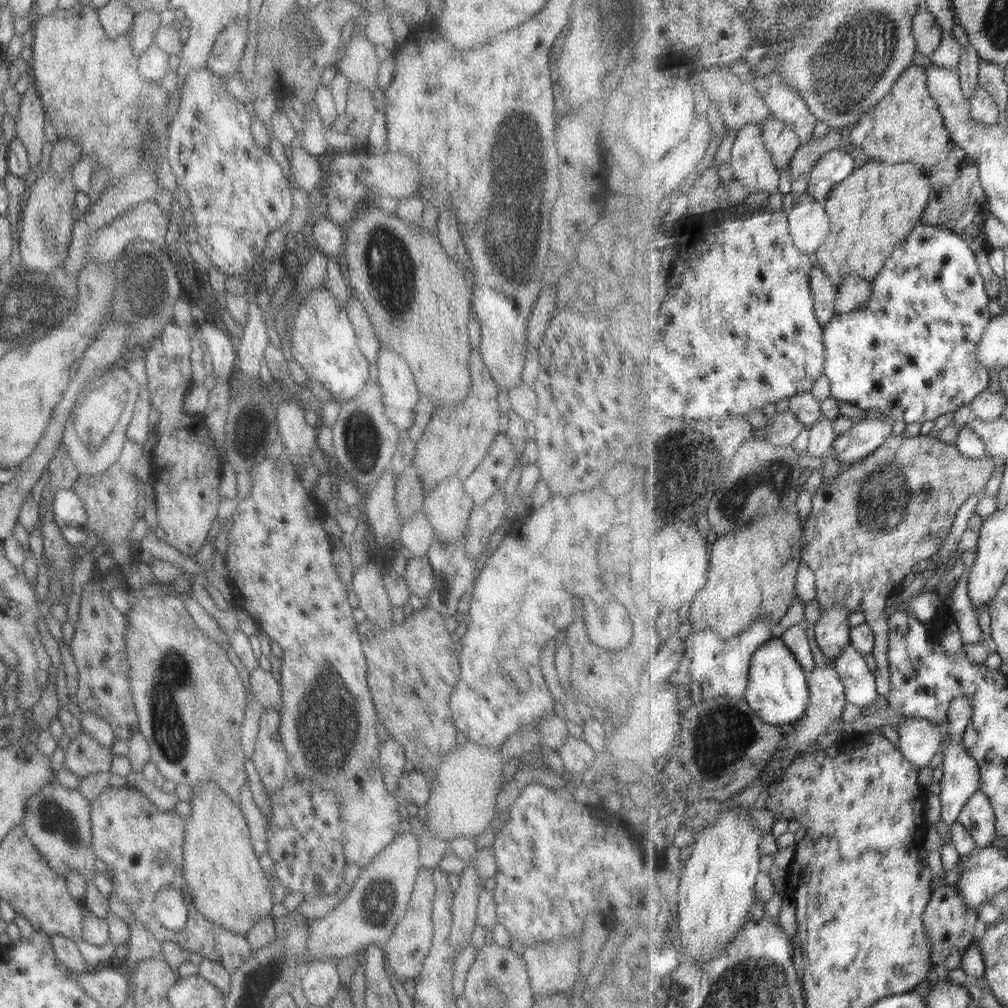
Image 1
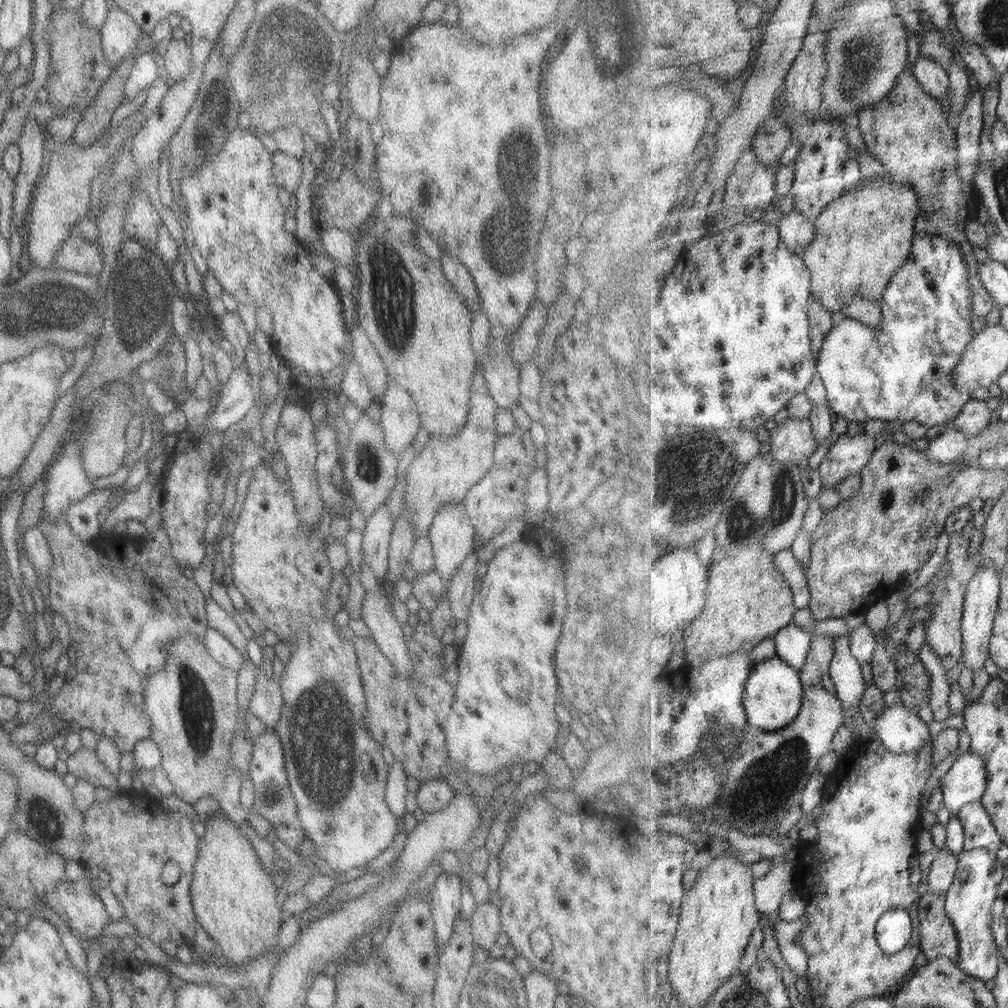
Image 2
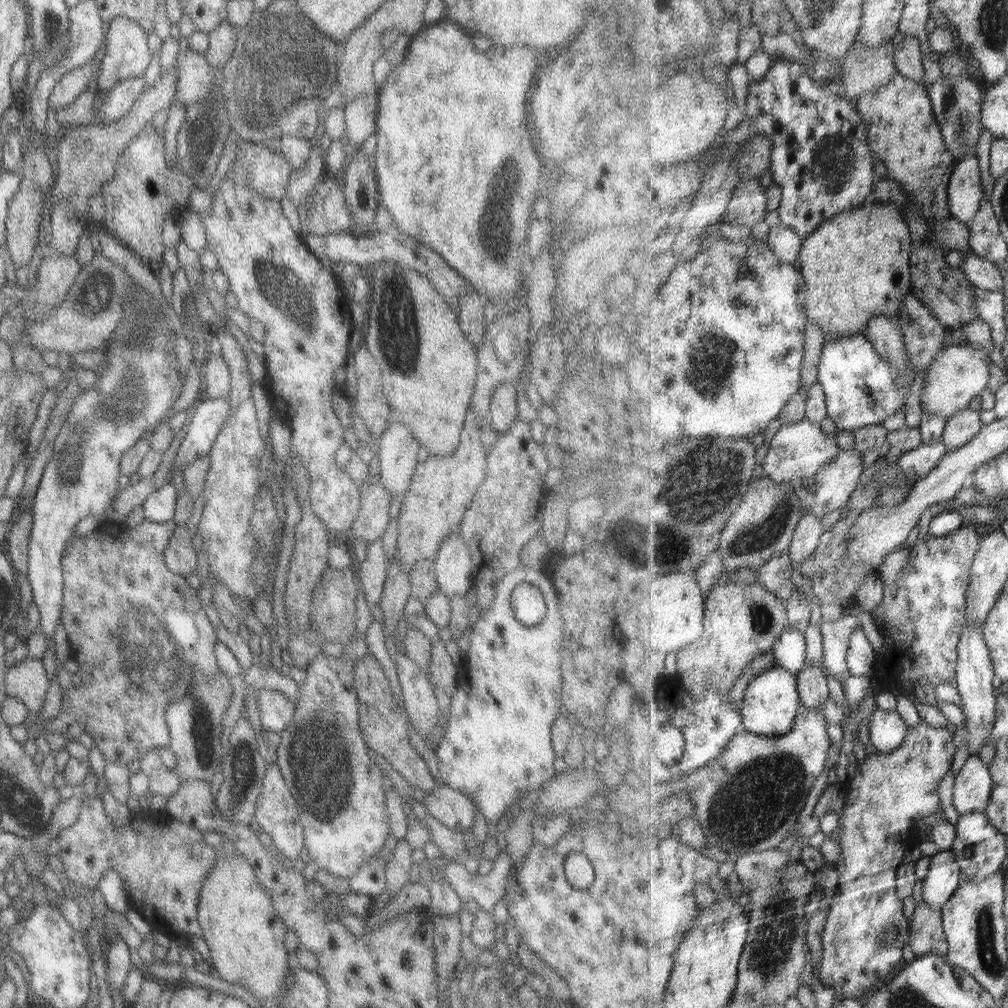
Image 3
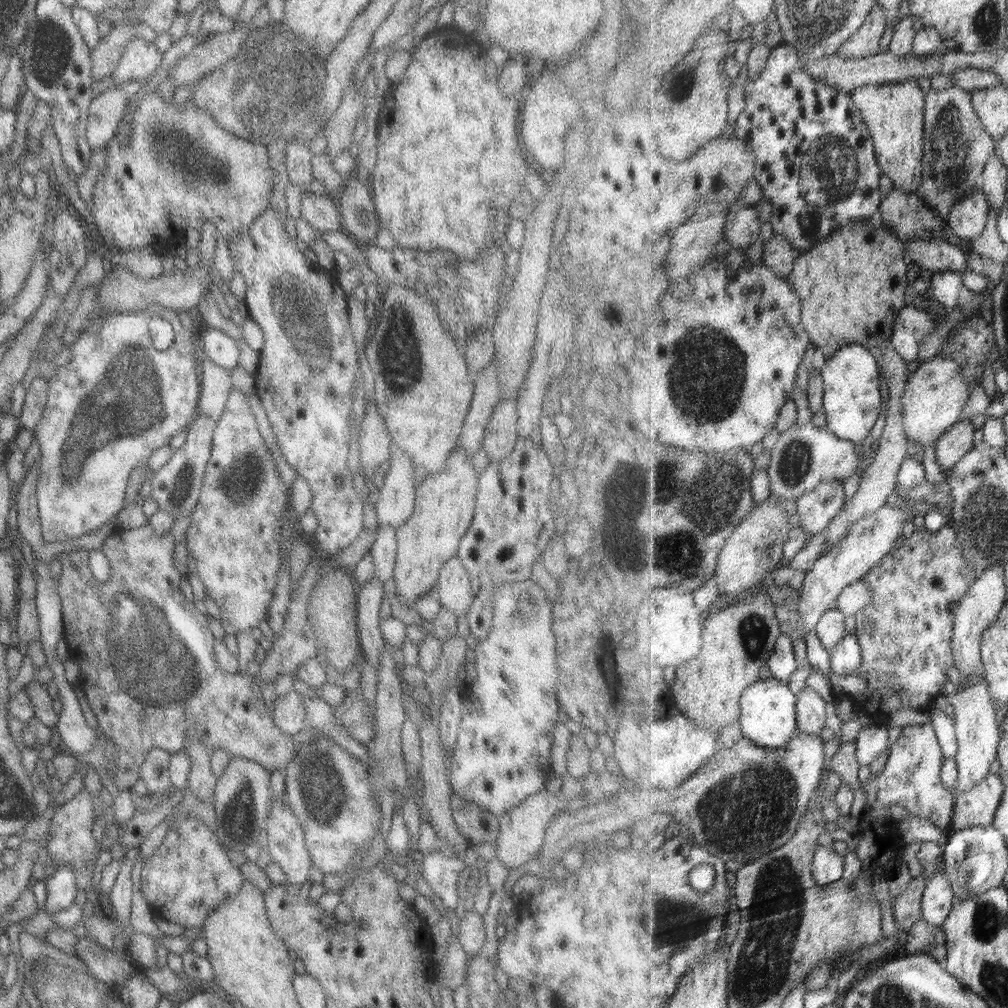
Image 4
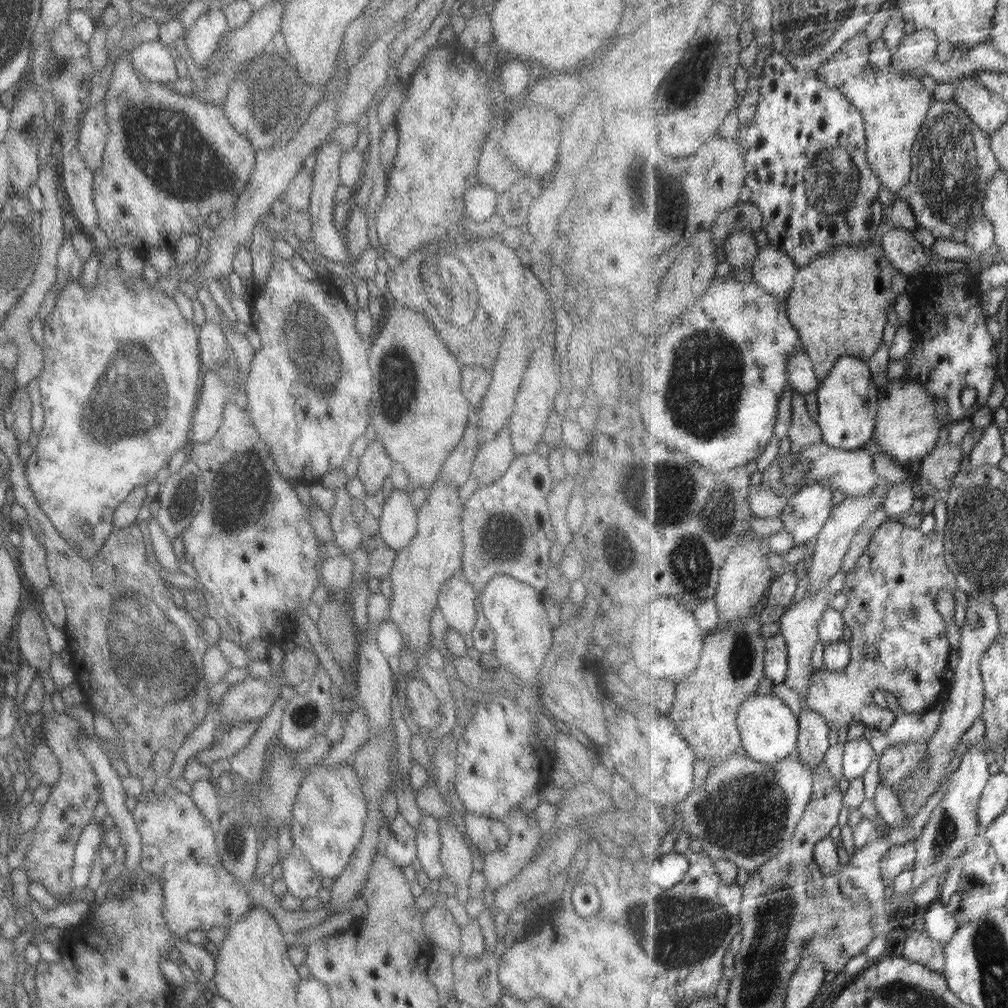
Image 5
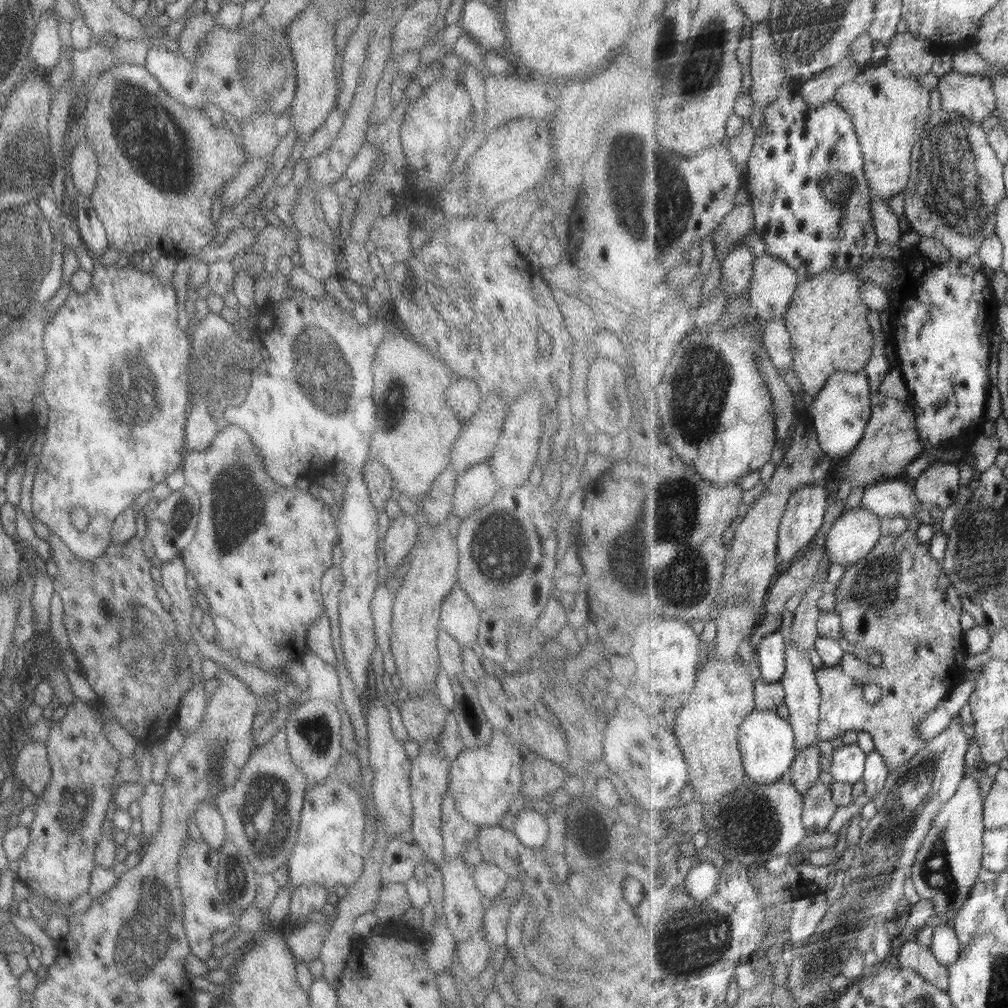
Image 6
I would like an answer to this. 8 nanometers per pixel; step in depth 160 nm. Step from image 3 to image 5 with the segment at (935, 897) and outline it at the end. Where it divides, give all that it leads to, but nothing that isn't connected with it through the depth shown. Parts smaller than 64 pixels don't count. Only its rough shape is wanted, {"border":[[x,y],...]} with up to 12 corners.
{"border":[[936,900],[924,912],[925,931],[943,946],[960,922]]}

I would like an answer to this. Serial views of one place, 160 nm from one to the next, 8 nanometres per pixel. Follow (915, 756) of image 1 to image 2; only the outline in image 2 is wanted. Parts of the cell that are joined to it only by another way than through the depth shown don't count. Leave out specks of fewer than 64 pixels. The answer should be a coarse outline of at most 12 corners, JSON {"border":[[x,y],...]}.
{"border":[[907,705],[887,707],[874,732],[895,754],[918,753],[927,724]]}

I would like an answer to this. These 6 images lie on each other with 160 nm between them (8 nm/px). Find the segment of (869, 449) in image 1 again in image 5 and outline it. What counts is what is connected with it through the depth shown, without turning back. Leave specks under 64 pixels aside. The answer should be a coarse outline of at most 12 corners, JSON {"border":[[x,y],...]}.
{"border":[[813,482],[780,514],[794,545],[812,544],[831,518],[833,492]]}

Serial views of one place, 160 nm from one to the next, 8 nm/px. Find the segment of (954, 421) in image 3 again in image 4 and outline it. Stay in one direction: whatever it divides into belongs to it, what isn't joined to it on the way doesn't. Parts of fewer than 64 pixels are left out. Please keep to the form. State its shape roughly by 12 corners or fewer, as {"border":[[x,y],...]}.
{"border":[[970,419],[935,442],[942,471],[953,469],[975,447]]}

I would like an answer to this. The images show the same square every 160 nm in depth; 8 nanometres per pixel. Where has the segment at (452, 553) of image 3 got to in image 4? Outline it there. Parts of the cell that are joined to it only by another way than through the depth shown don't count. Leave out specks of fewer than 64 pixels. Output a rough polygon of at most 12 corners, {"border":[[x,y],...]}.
{"border":[[456,555],[441,565],[434,586],[440,608],[466,614],[473,595]]}

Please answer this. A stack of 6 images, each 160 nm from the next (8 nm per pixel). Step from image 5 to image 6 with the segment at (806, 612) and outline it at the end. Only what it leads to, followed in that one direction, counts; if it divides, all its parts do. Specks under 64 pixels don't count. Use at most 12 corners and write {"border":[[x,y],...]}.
{"border":[[785,637],[782,678],[796,751],[818,740],[822,690],[812,657]]}

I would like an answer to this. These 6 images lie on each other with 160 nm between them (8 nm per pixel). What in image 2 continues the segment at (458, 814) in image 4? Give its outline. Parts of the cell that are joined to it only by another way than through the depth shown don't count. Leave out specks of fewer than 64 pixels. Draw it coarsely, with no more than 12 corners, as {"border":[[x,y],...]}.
{"border":[[440,778],[421,782],[413,794],[423,813],[447,807],[454,790]]}

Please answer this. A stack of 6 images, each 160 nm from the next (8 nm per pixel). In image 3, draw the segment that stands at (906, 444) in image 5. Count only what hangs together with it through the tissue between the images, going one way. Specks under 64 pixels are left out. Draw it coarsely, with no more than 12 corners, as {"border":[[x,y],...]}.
{"border":[[947,347],[928,373],[921,407],[950,418],[989,382],[985,349]]}

